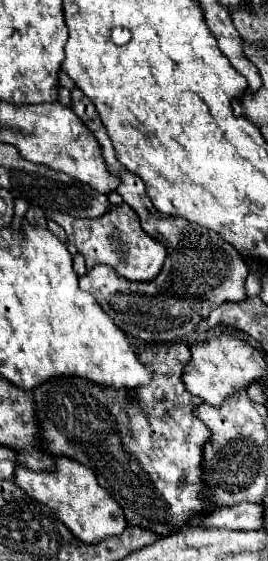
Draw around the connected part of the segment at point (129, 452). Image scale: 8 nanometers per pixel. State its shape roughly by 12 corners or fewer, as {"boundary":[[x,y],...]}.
{"boundary":[[185,343],[139,347],[127,403],[87,379],[35,389],[49,453],[91,467],[131,527],[213,507],[211,431]]}

